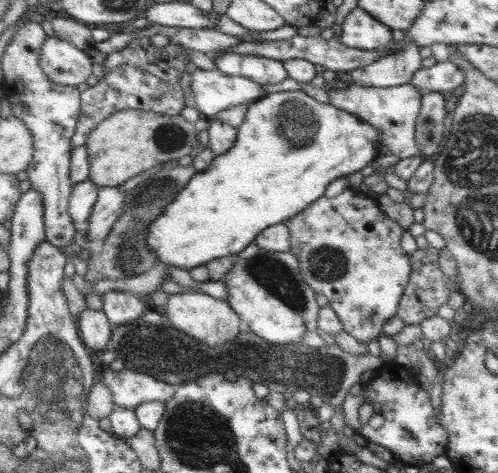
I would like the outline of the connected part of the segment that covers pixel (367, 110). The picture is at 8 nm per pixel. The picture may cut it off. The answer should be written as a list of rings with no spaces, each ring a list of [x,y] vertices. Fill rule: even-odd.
[[[408,83],[388,88],[364,88],[358,84],[352,84],[345,89],[327,86],[330,104],[340,110],[346,110],[352,116],[360,118],[362,122],[368,122],[372,128],[376,128],[380,134],[381,148],[385,153],[394,154],[398,158],[410,158],[420,156],[422,151],[418,149],[415,141],[415,124],[420,112],[422,91]]]

